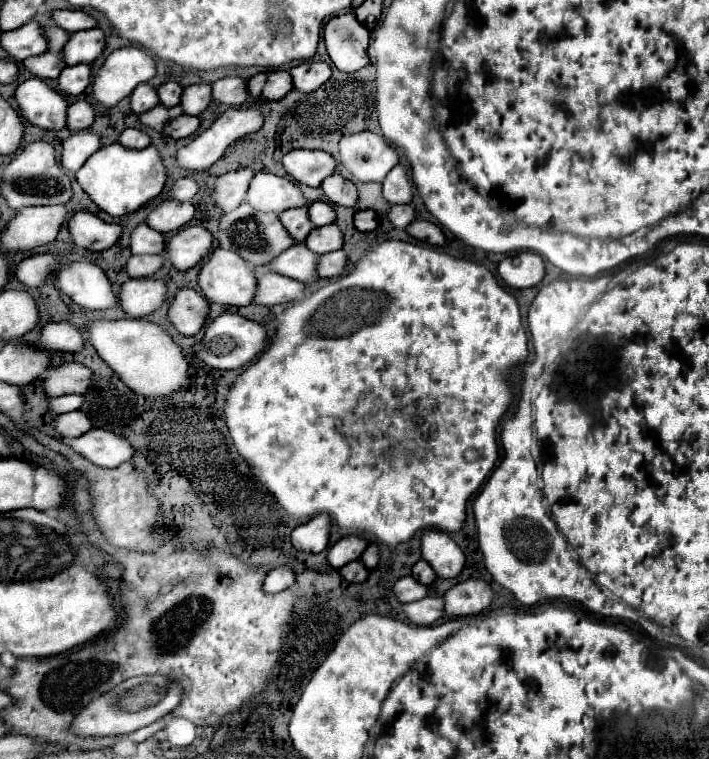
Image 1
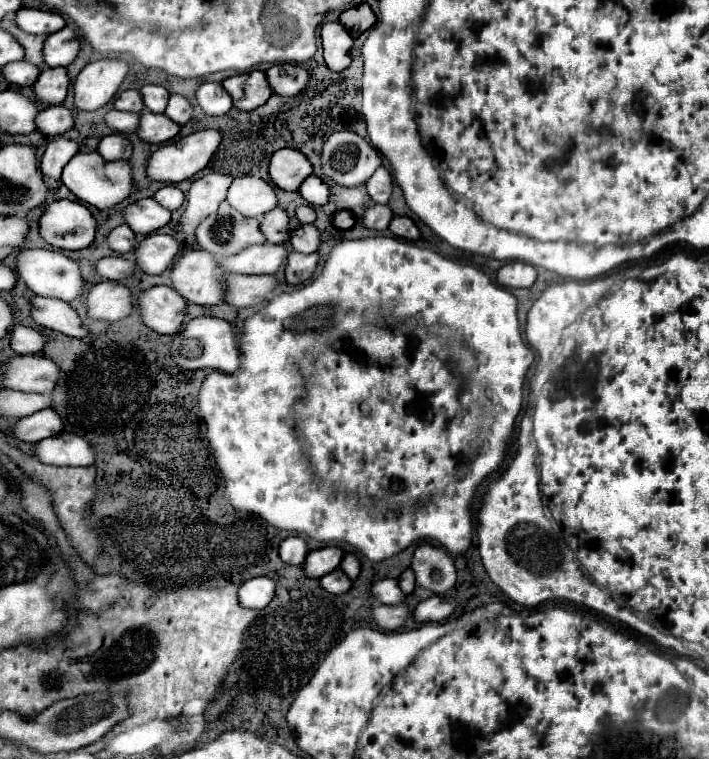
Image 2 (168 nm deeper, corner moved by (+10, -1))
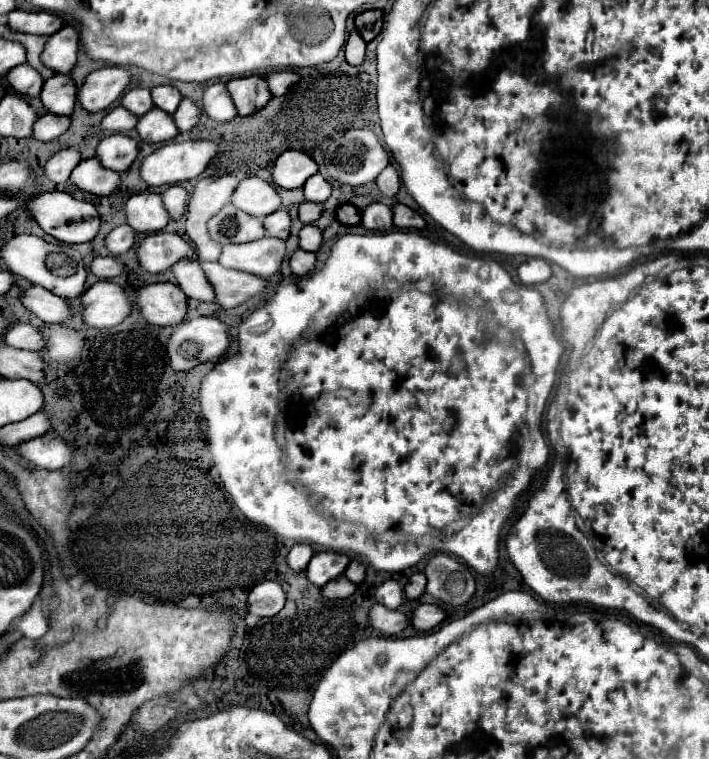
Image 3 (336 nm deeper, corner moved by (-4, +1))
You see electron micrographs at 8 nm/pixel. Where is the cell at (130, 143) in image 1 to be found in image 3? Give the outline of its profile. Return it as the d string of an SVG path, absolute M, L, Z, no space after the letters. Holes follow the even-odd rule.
M121 133L109 135L97 145L95 157L99 157L103 167L123 173L129 169L129 165L137 157L137 141L127 135L121 135Z

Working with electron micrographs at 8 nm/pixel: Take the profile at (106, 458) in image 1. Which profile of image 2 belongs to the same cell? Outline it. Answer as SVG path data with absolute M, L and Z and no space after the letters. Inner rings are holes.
M59 433L55 437L39 441L35 447L35 455L45 465L89 467L95 463L95 453L89 441L73 433Z

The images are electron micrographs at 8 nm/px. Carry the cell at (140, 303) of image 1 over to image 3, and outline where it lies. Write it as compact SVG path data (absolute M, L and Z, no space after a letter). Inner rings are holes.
M97 281L79 297L83 311L81 321L91 329L119 325L131 311L125 291L111 281Z

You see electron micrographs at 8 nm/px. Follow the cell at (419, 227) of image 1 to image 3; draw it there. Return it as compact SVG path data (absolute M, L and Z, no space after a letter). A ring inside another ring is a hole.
M401 203L393 205L393 223L401 229L423 229L425 227L423 217L417 211L413 211Z

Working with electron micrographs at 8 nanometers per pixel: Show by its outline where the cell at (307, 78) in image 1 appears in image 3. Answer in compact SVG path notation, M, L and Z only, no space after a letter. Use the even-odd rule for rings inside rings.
M273 71L273 73L265 75L265 83L267 83L271 95L285 95L297 79L299 79L299 75L293 71Z

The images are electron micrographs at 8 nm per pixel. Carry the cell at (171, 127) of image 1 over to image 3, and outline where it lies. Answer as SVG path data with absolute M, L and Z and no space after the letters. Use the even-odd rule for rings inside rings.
M153 107L147 115L141 115L135 129L139 137L147 143L165 143L179 133L173 123L173 117L165 111L159 111L157 107Z

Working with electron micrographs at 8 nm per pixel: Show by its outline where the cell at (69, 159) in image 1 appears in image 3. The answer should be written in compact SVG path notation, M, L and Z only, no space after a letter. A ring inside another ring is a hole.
M61 149L45 163L45 177L49 181L53 181L55 185L67 183L73 167L79 165L79 161L81 161L81 157L79 157L77 149Z

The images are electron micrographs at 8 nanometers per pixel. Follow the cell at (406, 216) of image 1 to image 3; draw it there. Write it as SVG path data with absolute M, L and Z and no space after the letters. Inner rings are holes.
M371 203L361 211L361 225L369 231L391 231L393 211L383 203Z

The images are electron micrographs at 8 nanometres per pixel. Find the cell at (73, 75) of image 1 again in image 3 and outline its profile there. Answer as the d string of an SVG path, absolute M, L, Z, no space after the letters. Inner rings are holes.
M53 75L43 83L41 101L49 113L71 115L75 105L75 83L69 75Z

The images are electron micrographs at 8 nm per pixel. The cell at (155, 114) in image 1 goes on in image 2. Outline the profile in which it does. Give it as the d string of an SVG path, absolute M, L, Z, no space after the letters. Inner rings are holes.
M113 109L105 115L105 123L119 133L135 133L139 119L141 119L141 113L125 113L125 111L117 111L117 109Z

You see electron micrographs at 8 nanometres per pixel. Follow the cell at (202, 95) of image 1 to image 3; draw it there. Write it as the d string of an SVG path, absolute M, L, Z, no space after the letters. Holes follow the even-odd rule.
M183 99L177 107L177 111L173 113L173 121L175 121L179 133L189 131L199 121L199 109L195 107L195 103L191 99Z

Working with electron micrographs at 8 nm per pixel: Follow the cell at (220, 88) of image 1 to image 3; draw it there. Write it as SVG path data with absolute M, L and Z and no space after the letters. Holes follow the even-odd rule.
M215 83L205 89L203 111L217 123L225 123L225 121L231 121L233 117L237 117L237 109L233 107L233 101L223 83Z

